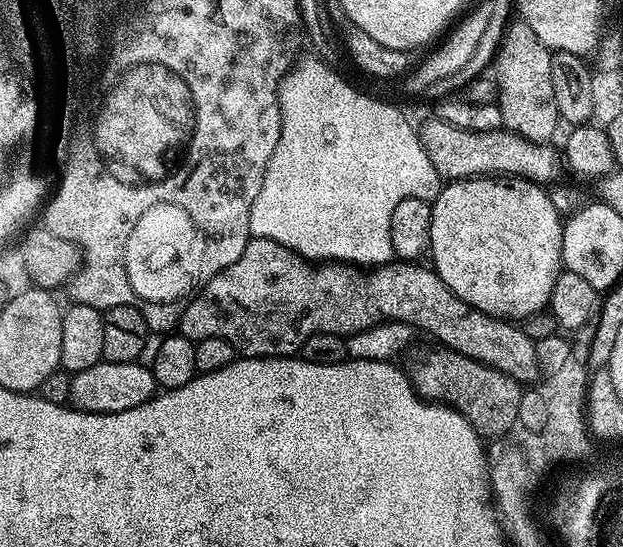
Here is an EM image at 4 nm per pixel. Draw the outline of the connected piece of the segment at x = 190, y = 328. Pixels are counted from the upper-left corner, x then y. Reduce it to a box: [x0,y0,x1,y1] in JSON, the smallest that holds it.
[179,238,543,384]

